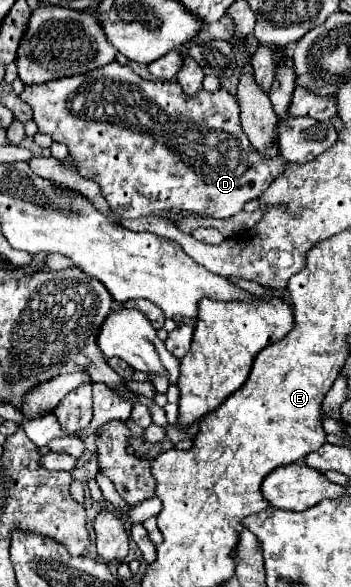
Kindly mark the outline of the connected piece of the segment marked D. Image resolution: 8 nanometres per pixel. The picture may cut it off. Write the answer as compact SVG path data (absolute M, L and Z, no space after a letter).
M111 62L109 66L95 68L87 74L27 86L21 96L33 108L33 120L37 122L39 132L51 134L55 142L69 148L79 174L101 186L109 208L119 218L231 218L243 210L245 202L259 198L287 164L281 156L265 160L249 146L249 138L239 122L237 98L225 88L217 92L201 90L189 96L179 82L143 80L129 66Z

